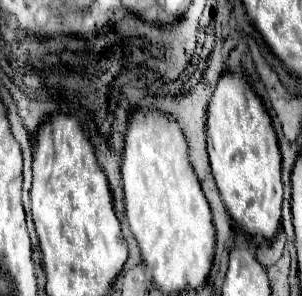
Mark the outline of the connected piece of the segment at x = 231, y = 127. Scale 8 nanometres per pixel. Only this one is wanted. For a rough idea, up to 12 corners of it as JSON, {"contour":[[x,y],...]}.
{"contour":[[241,74],[209,102],[207,152],[249,236],[281,224],[281,152]]}

